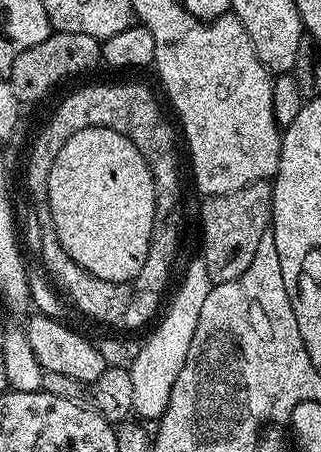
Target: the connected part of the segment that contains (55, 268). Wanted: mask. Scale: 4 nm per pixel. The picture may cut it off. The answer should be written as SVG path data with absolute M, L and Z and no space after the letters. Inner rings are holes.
M119 82L116 86L83 86L72 92L68 98L59 102L59 107L51 114L51 119L43 126L43 131L35 138L31 146L31 155L27 158L27 194L31 197L30 209L37 214L40 225L41 248L39 254L43 258L43 266L48 270L50 281L60 291L67 286L67 262L71 259L69 252L61 248L61 240L57 240L57 232L51 223L51 213L47 203L47 177L49 168L53 168L53 160L57 160L57 152L61 152L65 140L73 136L73 132L81 132L81 128L90 126L113 126L125 135L145 156L155 177L155 193L157 207L165 212L173 204L180 204L179 196L179 158L175 155L175 134L159 107L159 102L143 86L135 82Z

